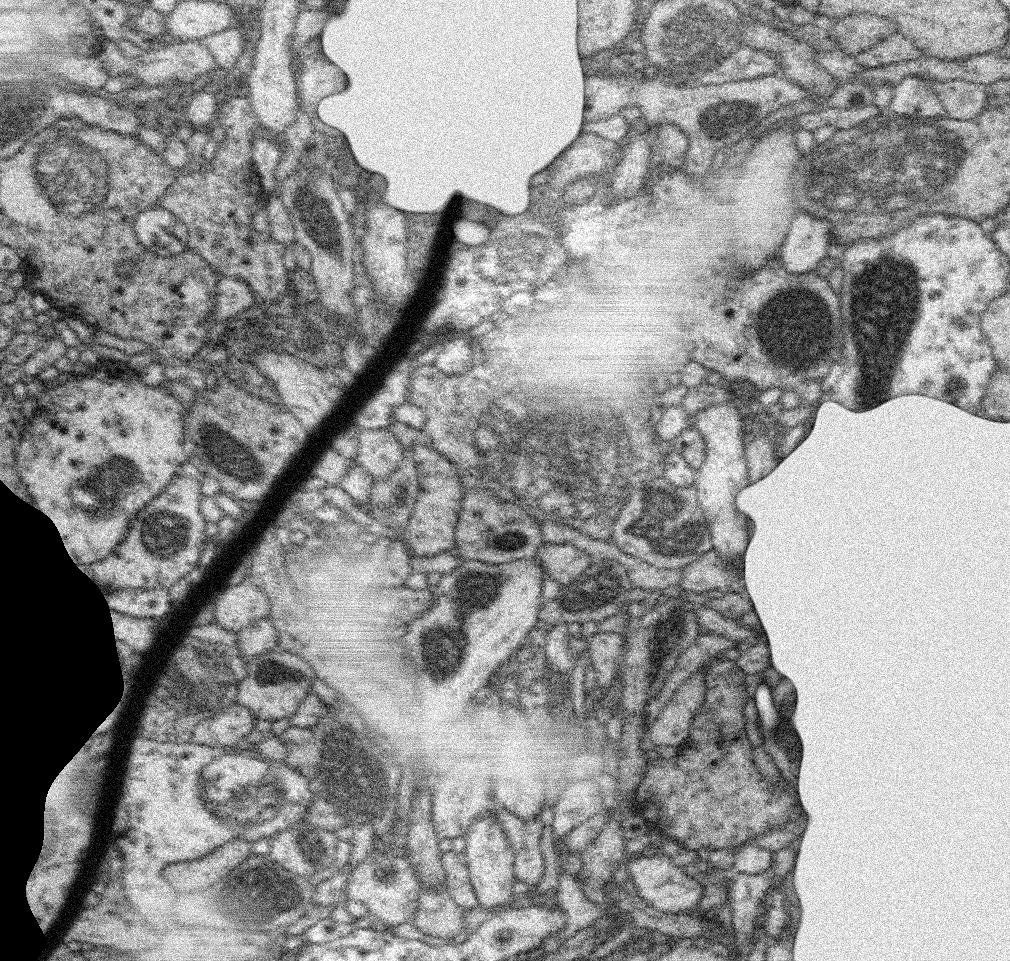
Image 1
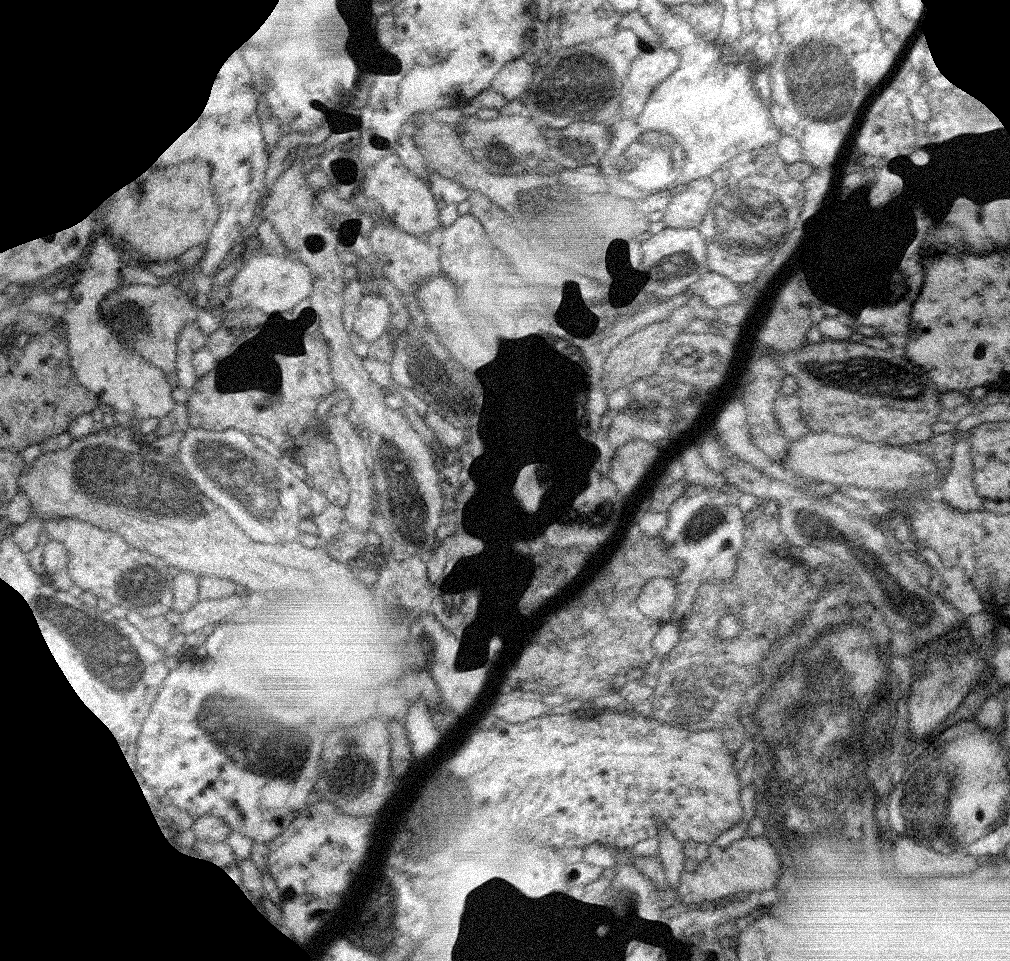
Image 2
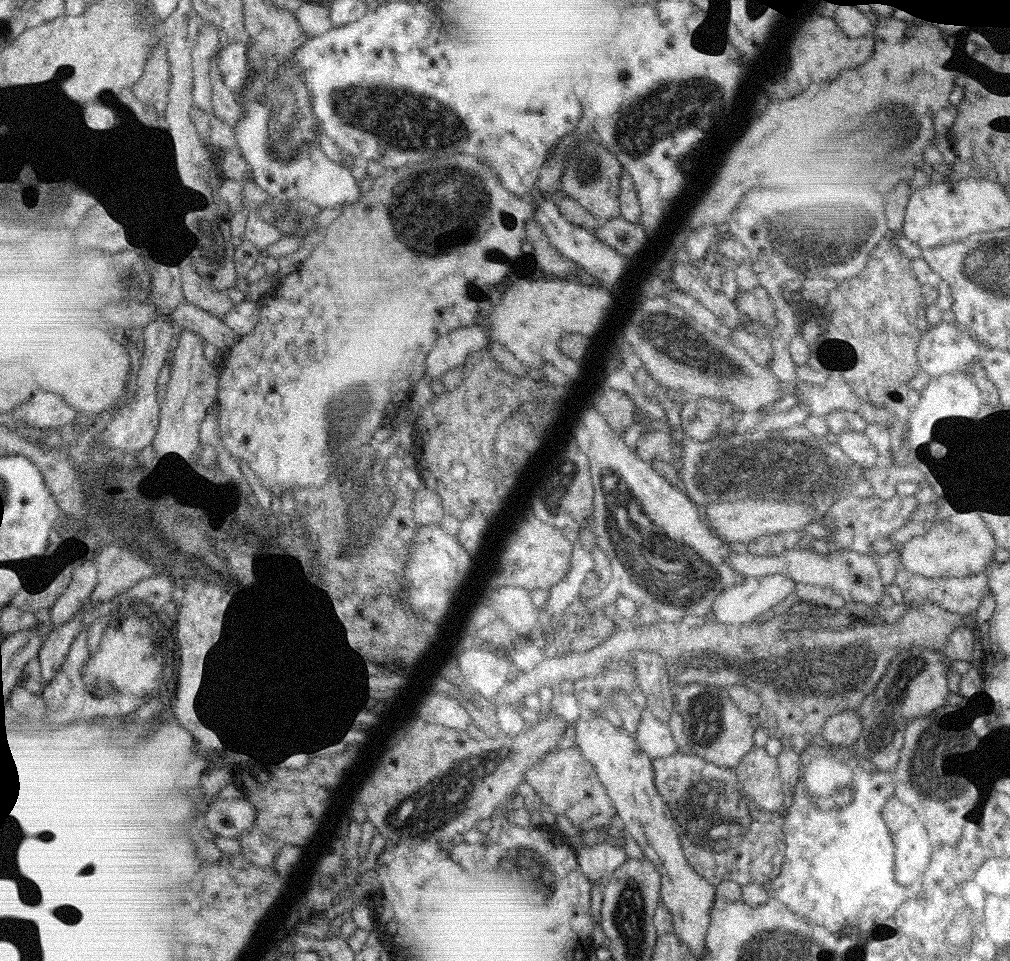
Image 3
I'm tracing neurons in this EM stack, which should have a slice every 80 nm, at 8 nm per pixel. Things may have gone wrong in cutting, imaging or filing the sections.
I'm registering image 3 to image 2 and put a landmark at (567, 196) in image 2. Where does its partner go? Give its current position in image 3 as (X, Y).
(843, 693)

